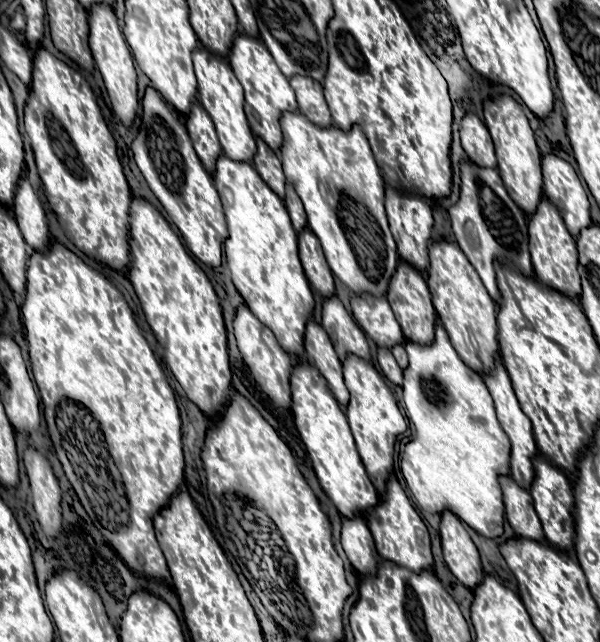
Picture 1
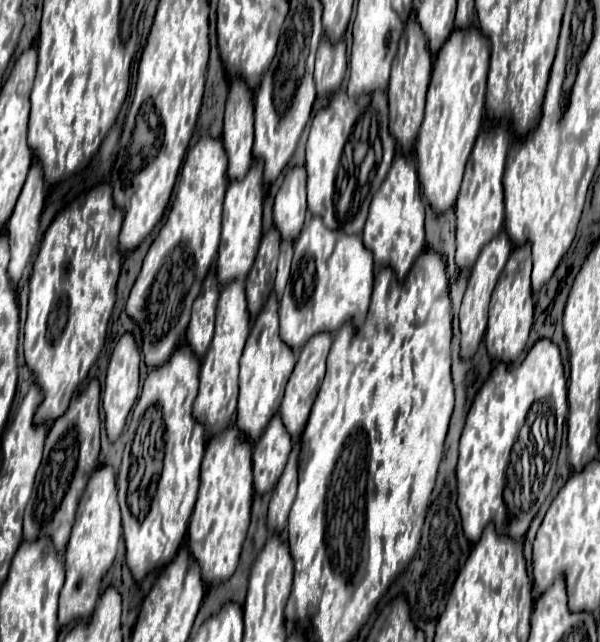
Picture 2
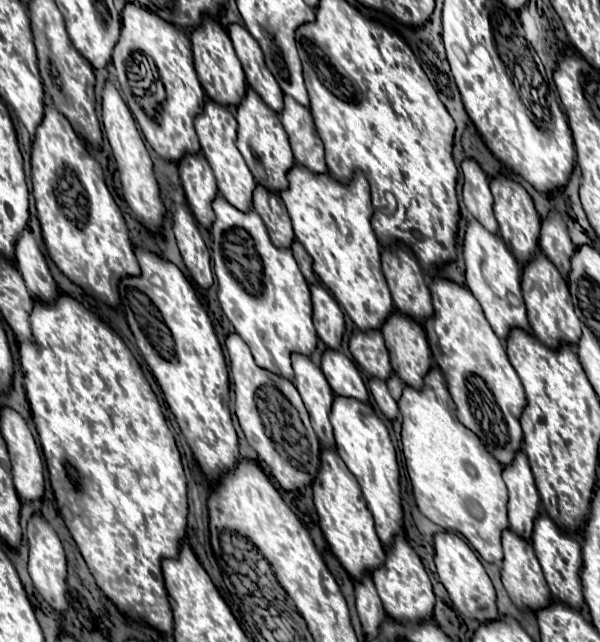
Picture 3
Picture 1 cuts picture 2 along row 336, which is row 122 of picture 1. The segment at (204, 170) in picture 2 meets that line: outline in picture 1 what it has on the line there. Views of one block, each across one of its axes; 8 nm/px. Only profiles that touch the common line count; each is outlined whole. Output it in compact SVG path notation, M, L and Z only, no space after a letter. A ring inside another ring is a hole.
M154 88L146 90L142 110L142 126L136 140L132 142L134 160L142 170L150 190L156 194L156 198L180 230L186 248L200 262L220 266L222 244L226 240L226 220L212 176L200 164L190 144L182 116L174 108L170 108Z

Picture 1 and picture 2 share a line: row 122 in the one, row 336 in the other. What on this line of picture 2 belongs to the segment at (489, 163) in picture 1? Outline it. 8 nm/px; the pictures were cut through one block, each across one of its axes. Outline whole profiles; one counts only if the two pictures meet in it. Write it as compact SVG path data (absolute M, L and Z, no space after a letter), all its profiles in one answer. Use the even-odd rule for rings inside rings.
M500 232L500 236L496 236L490 244L484 246L482 254L478 256L476 264L474 264L474 270L470 272L470 278L468 278L468 288L466 288L466 294L464 294L464 300L462 300L462 308L460 308L460 330L462 330L462 342L460 342L460 356L464 360L470 360L480 342L482 342L482 336L486 332L486 324L488 324L488 304L490 304L490 296L492 296L492 290L498 282L498 276L508 260L512 252L512 244L508 240L508 236L504 232Z

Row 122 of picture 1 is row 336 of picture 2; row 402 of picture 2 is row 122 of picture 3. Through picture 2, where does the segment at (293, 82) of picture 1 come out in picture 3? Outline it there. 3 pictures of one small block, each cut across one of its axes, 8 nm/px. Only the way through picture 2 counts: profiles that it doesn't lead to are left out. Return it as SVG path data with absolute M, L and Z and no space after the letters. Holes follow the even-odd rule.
M284 96L284 110L280 112L282 116L282 124L286 128L286 134L290 136L290 146L294 152L294 160L298 166L308 168L314 174L326 174L326 162L324 162L324 146L322 140L316 134L314 122L312 122L312 114L308 108L304 108L302 104L298 104L294 98Z

